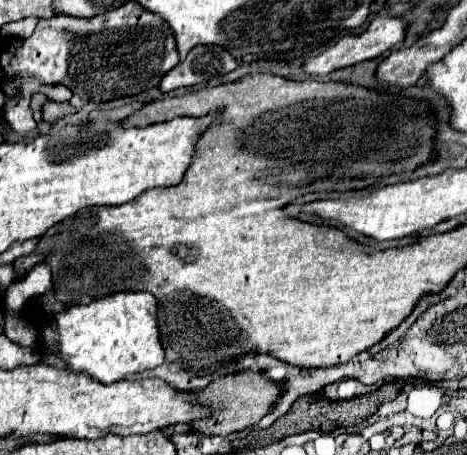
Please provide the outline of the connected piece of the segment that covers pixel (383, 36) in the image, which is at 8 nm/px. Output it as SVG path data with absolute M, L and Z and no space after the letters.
M375 16L373 22L369 24L369 28L359 34L359 36L345 36L341 38L333 48L325 50L323 54L315 56L315 58L309 58L305 62L305 74L315 78L315 76L325 76L333 70L339 70L339 68L345 68L345 66L353 66L353 64L359 64L359 62L365 62L365 60L373 60L373 58L379 58L385 50L393 48L395 44L403 42L405 40L405 32L407 32L407 22L401 18L391 18L391 16Z

